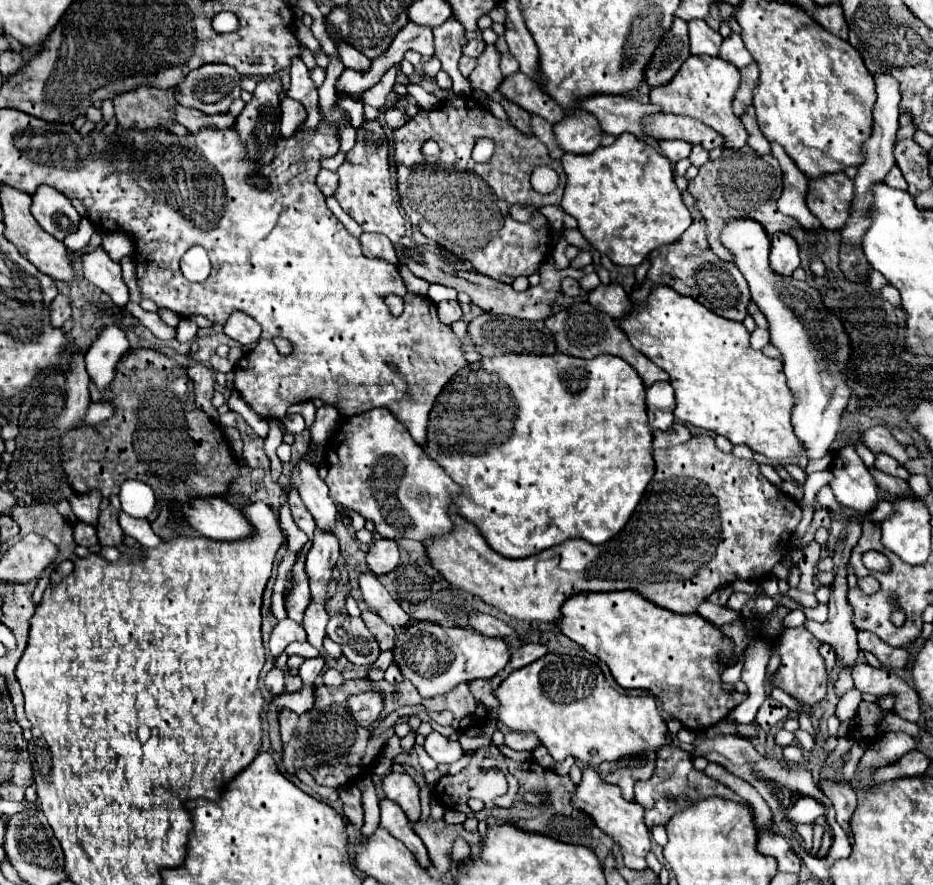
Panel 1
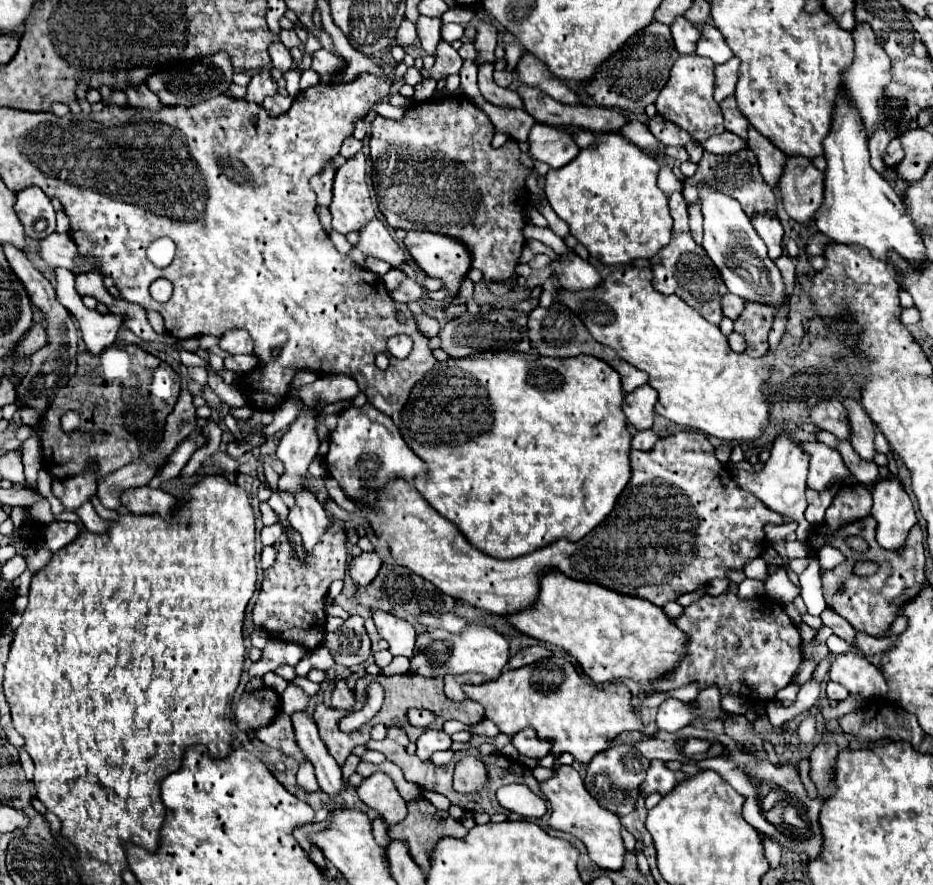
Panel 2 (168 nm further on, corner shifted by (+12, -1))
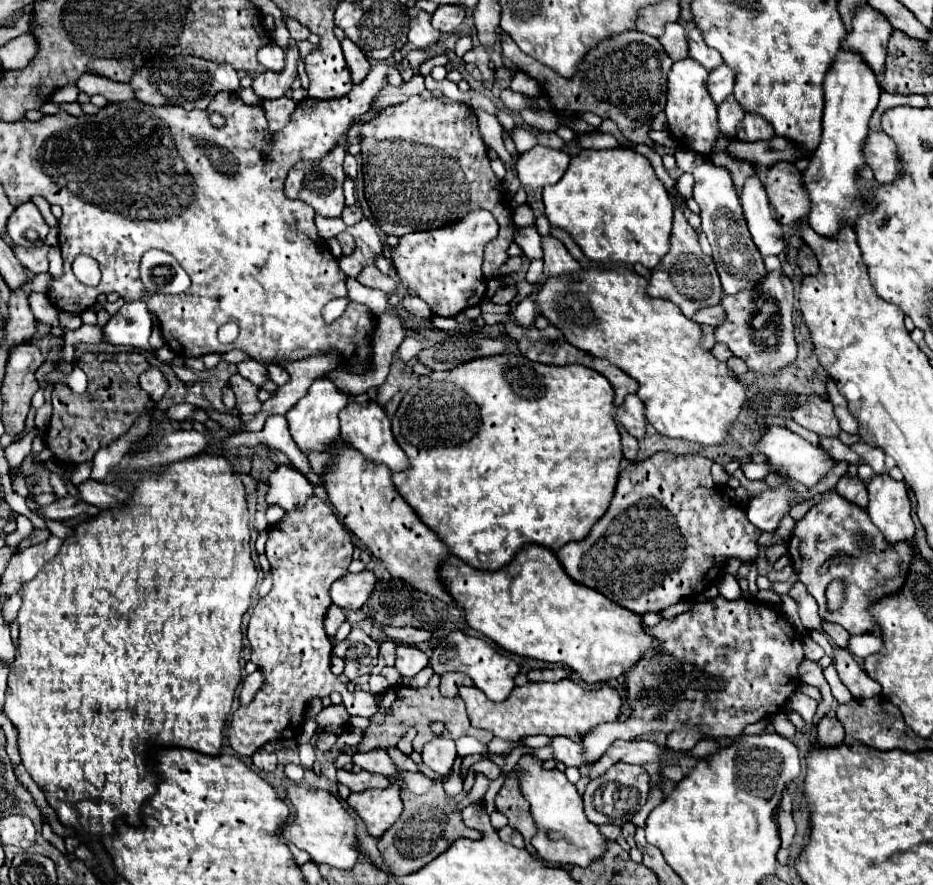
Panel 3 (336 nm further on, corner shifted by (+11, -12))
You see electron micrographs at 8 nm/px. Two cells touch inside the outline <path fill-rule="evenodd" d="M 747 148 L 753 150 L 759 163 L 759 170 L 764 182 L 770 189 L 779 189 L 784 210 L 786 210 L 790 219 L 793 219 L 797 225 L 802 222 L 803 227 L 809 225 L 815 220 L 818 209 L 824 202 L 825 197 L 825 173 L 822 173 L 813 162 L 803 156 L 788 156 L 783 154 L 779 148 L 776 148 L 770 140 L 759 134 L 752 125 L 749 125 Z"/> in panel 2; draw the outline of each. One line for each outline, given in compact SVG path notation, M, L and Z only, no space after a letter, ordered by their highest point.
M749 125L747 148L756 154L760 174L764 177L766 185L770 186L770 189L779 189L780 177L785 170L786 155L765 136L759 134L752 125Z
M803 156L786 157L785 170L779 182L779 192L790 219L803 227L815 220L825 197L825 173Z

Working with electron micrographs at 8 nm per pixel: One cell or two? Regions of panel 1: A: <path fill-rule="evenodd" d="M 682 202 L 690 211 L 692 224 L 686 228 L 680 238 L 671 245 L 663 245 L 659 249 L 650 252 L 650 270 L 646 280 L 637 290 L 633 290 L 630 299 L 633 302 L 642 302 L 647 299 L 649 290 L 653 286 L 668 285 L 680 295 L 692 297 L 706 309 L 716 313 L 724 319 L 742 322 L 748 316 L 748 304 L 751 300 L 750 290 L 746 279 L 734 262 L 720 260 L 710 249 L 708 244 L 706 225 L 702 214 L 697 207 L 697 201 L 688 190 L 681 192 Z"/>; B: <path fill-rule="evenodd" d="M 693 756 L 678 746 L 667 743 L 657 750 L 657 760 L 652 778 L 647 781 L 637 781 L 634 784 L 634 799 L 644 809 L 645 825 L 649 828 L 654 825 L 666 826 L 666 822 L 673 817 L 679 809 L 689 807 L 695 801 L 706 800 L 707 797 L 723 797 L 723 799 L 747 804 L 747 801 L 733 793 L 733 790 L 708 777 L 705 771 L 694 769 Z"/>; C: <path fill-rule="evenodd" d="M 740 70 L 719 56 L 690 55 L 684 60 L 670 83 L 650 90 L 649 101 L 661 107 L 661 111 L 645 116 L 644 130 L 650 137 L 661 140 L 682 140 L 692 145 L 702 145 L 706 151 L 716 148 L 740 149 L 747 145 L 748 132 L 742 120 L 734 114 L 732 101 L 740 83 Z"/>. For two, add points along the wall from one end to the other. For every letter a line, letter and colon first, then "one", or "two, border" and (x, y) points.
A: one
B: one
C: two, border (660, 111), (688, 115), (701, 120), (720, 135), (724, 140), (725, 147)

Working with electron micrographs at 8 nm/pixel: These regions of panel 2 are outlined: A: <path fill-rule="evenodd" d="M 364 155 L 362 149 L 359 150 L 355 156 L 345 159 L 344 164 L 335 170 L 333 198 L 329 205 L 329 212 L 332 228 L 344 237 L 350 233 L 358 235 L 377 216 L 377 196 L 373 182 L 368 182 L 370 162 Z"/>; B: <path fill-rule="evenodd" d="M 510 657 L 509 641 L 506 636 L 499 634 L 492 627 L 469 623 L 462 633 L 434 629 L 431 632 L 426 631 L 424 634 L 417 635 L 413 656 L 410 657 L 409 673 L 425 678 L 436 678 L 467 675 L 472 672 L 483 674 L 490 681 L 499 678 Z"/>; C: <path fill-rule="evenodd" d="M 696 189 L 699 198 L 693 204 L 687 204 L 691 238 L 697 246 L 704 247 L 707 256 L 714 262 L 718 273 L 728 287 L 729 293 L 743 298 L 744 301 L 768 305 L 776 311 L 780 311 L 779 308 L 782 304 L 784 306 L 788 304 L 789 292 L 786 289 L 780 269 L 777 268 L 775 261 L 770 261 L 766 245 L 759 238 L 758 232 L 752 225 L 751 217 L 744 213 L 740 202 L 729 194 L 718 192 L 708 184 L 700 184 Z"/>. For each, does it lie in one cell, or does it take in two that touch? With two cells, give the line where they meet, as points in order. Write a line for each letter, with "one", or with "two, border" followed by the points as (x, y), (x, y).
A: one
B: one
C: two, border (698, 198), (702, 214), (702, 246)

